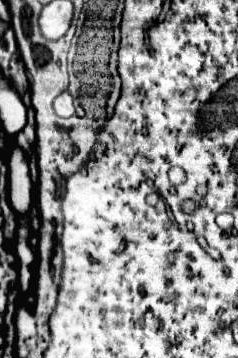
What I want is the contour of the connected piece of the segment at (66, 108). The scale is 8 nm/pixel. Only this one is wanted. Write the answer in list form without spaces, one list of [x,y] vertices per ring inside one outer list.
[[[64,90],[62,94],[56,96],[56,100],[54,100],[54,110],[56,110],[56,114],[62,116],[62,118],[70,118],[70,116],[74,114],[74,102],[72,102],[72,96],[70,96],[68,90]]]

